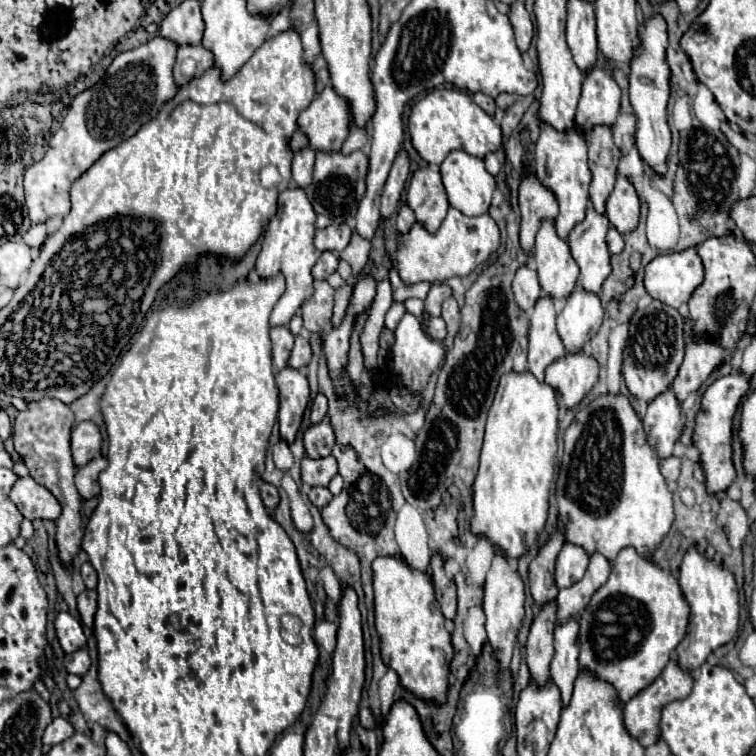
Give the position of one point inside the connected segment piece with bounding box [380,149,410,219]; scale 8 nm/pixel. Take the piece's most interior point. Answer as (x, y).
(401, 168)

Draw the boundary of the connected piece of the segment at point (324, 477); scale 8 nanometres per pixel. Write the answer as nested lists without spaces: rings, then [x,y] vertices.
[[[306,455],[302,459],[302,481],[308,487],[314,487],[314,485],[326,487],[336,473],[338,473],[338,463],[332,455],[322,457],[322,459],[310,459]]]

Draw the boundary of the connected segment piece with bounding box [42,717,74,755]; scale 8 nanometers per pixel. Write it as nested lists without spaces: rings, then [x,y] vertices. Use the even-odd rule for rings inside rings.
[[[64,717],[54,719],[54,721],[46,727],[46,733],[44,733],[44,737],[42,737],[42,753],[46,755],[46,751],[50,751],[50,747],[54,747],[54,743],[62,743],[62,741],[68,739],[70,735],[74,735],[72,725],[70,725]]]

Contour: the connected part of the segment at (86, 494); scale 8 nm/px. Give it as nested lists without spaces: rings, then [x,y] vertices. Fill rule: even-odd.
[[[98,457],[98,459],[92,459],[88,465],[78,469],[78,473],[76,473],[76,489],[84,499],[90,499],[90,497],[100,493],[98,475],[106,467],[108,467],[108,461],[104,457]]]

